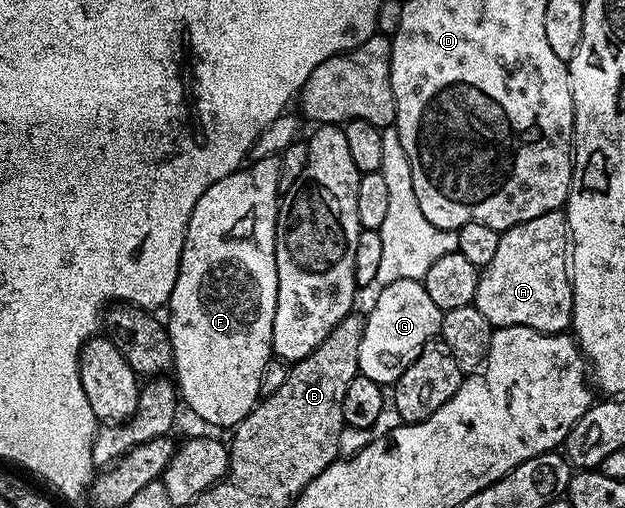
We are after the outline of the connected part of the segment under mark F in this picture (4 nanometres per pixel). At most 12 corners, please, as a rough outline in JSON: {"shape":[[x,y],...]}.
{"shape":[[280,161],[194,206],[166,305],[178,396],[235,429],[278,298]]}

